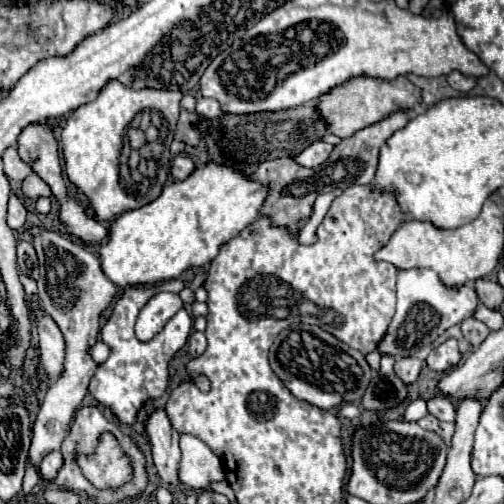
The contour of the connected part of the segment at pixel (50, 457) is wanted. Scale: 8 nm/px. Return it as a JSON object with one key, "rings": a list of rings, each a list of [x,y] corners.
{"rings":[[[54,451],[54,453],[48,453],[40,465],[40,473],[44,477],[44,481],[48,483],[54,483],[58,471],[62,469],[62,463],[64,463],[64,457],[62,457],[62,451]]]}

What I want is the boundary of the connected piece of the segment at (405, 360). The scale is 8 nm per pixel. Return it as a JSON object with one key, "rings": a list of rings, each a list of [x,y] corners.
{"rings":[[[402,357],[402,359],[396,361],[396,365],[394,365],[394,373],[396,373],[404,383],[416,381],[420,369],[422,369],[422,361],[416,359],[416,357]]]}

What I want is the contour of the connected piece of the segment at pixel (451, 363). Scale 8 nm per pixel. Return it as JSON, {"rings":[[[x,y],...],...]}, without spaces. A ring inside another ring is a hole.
{"rings":[[[446,339],[442,345],[434,347],[426,359],[428,367],[432,371],[446,371],[450,367],[456,367],[460,361],[460,351],[458,351],[458,341],[456,339]]]}

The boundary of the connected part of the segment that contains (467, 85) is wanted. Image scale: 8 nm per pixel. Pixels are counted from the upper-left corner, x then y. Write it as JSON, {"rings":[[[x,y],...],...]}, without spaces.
{"rings":[[[454,71],[454,73],[448,75],[448,83],[450,83],[452,89],[456,89],[460,93],[468,93],[476,85],[476,79],[474,77],[466,77],[466,75]]]}

